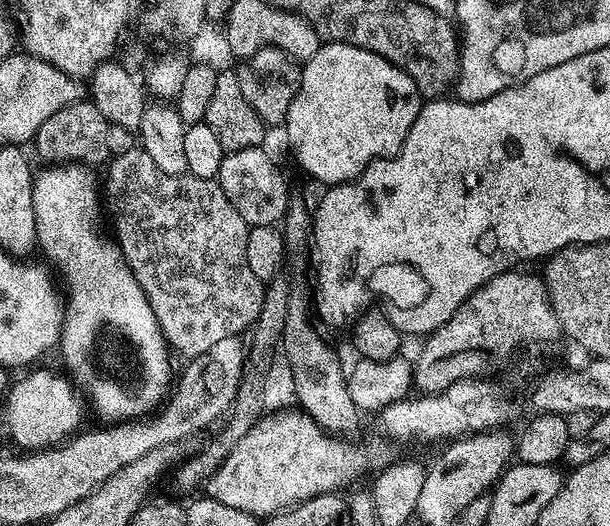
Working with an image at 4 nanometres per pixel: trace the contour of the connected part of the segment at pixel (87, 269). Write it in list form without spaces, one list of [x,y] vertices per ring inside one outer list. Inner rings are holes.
[[[74,161],[66,162],[64,165],[49,165],[46,171],[37,171],[33,180],[33,213],[35,215],[35,225],[37,226],[37,247],[47,258],[53,263],[61,266],[61,271],[65,274],[65,287],[69,290],[69,300],[63,303],[63,318],[61,319],[61,336],[59,338],[59,352],[61,351],[61,359],[65,362],[64,370],[67,372],[68,378],[72,380],[78,387],[81,386],[85,390],[87,398],[93,402],[93,407],[102,415],[105,421],[137,421],[142,417],[148,416],[150,413],[156,412],[158,408],[166,402],[167,396],[171,391],[171,384],[175,379],[175,370],[173,371],[173,363],[169,360],[171,356],[171,348],[166,343],[163,333],[159,327],[159,321],[155,317],[155,313],[151,309],[149,299],[143,293],[143,289],[139,285],[139,281],[133,275],[133,271],[129,268],[129,262],[123,257],[121,248],[116,242],[111,241],[101,232],[101,227],[97,222],[101,219],[101,211],[103,215],[103,203],[99,198],[99,179],[92,175],[88,166],[76,163]]]

